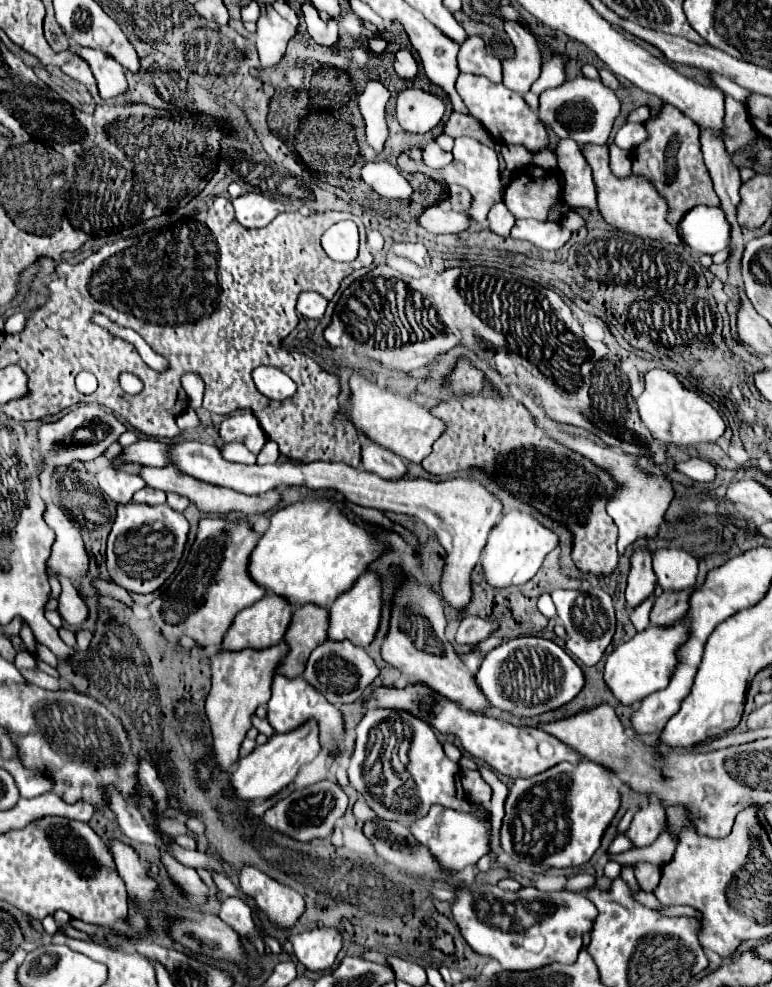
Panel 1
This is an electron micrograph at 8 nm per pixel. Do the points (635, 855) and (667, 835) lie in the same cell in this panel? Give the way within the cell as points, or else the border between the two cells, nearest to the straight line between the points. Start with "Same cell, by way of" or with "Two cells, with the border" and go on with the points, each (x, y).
Same cell, by way of (643, 855)

